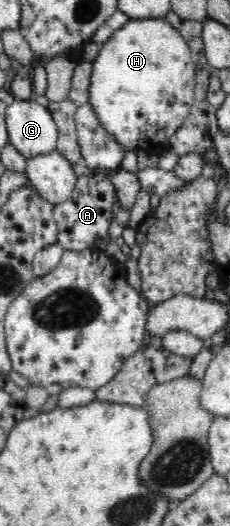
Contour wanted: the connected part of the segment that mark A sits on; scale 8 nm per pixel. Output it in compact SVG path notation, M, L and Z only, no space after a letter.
M96 171L95 175L77 177L72 196L54 205L54 218L59 230L57 242L65 251L81 251L93 247L98 237L103 237L112 222L112 205L115 196L115 186L111 177Z

